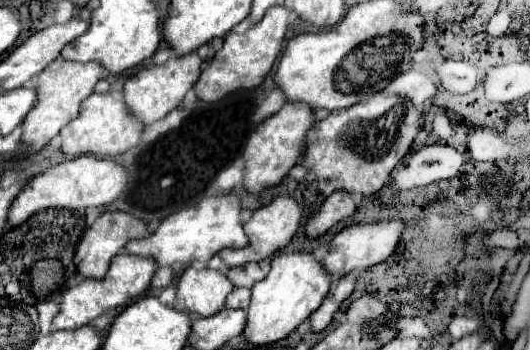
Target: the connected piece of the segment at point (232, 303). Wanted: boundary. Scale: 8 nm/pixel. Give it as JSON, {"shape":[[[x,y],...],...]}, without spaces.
{"shape":[[[234,289],[226,299],[228,309],[248,309],[248,303],[250,303],[250,289]]]}

